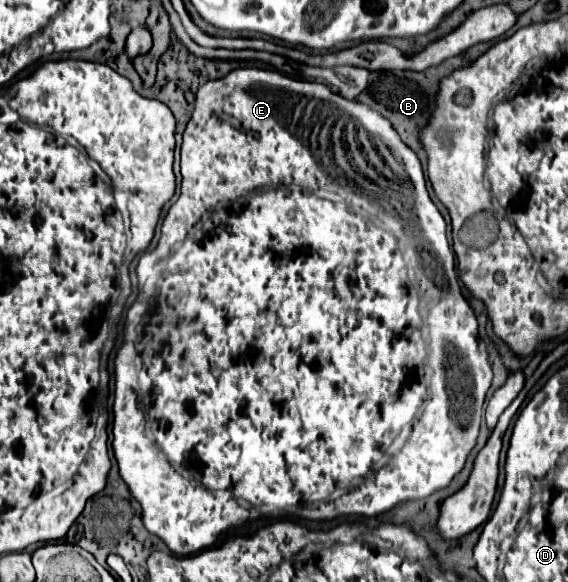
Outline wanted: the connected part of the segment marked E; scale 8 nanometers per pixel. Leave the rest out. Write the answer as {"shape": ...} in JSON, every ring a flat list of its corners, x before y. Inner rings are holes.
{"shape":[[238,68,226,74,224,78,210,80,198,88,196,106,184,130,180,172,182,172,180,198,170,206,164,218,158,246,144,253,150,254,146,262,156,260,156,268,152,268,150,264,142,268,160,270,160,272,152,272,152,276,148,276,144,284,140,284,138,280,138,288,142,288,142,294,150,296,148,312,144,312,142,316,138,336,136,334,124,336,124,344,117,351,114,360,113,419,118,420,114,428,114,456,120,468,120,478,126,482,132,498,142,506,142,520,144,520,146,530,162,538,164,544,174,554,188,556,188,554,214,546,224,532,232,528,248,526,252,520,260,518,260,510,264,506,270,506,276,512,280,510,286,514,296,514,306,520,330,522,338,516,370,518,374,514,388,512,394,506,404,504,408,500,424,500,432,496,434,492,446,488,452,482,452,478,464,468,468,454,476,446,478,432,480,432,482,404,484,404,484,396,492,384,494,374,492,374,492,366,488,360,488,346,478,336,476,314,460,290,460,280,458,280,456,266,454,266,454,252,450,250,450,244,446,240,444,216,440,214,440,210,428,196,426,180,424,180,424,172,422,172,422,164,418,156,410,152,410,148,406,148,406,144,402,142,402,138,398,136,390,120,382,118,378,112,374,112,366,104,350,102,338,96,326,84,292,80,274,70],[258,184,286,185,278,186,278,188,268,188,268,186,258,188],[190,224,198,224,198,226,194,228,194,232,188,234],[176,242,180,242,180,246,176,250,170,250,170,244,176,244],[430,256,434,258,432,262,436,266,436,274,440,274,436,276,434,286,438,286,442,294,434,294,434,288,430,284],[438,296,442,296,442,302,444,302,442,304,442,350,448,350,446,354,448,358,446,360,448,362,448,410,446,412,444,408,438,410,434,404,432,404,432,410,426,410,430,402,430,384,434,378,434,368,430,366,430,342,432,342,430,318,432,318,432,310,436,314],[366,476,370,478,362,486,350,488,354,480,366,478],[336,490,348,490,348,492,336,500,330,500,330,496],[244,500,252,508,240,508]]}

